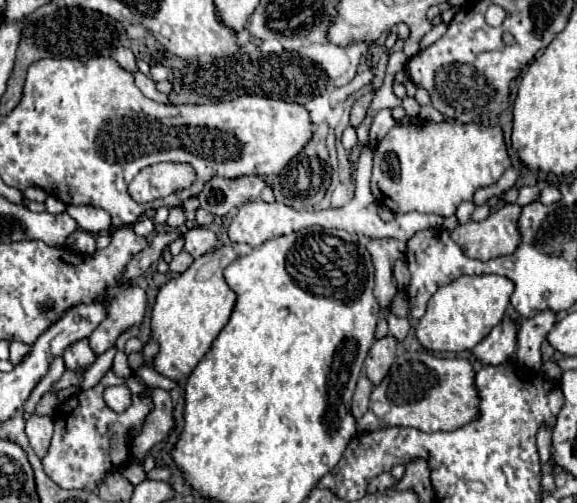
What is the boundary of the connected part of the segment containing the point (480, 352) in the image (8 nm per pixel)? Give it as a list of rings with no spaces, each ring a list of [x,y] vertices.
[[[505,317],[493,331],[473,349],[475,357],[485,365],[501,365],[517,351],[517,323],[513,317]]]

